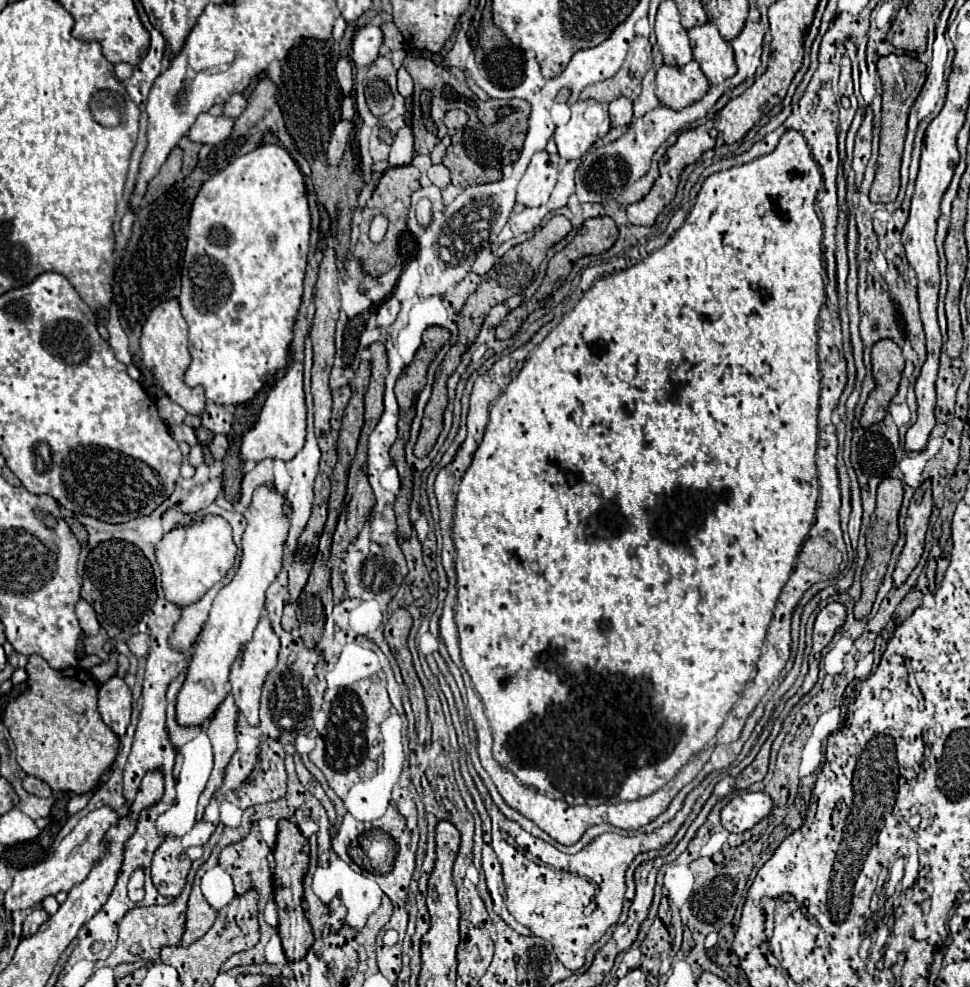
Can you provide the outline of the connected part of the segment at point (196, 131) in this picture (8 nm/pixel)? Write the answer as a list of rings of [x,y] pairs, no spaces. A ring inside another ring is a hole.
[[[199,114],[199,118],[193,122],[189,130],[189,140],[199,142],[199,144],[209,144],[215,146],[223,142],[233,130],[233,120],[225,116],[213,118],[211,114]]]

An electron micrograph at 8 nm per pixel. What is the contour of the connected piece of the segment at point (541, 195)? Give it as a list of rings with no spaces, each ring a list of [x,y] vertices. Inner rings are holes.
[[[547,150],[537,152],[531,158],[529,168],[519,182],[517,200],[523,202],[525,206],[545,204],[559,178],[559,162],[561,162],[559,154],[549,154]]]

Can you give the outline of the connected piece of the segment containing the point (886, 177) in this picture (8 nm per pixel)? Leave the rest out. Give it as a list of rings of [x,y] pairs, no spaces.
[[[889,54],[879,58],[877,72],[881,76],[883,84],[883,114],[881,114],[881,144],[879,144],[879,162],[877,162],[877,176],[871,186],[869,198],[873,202],[895,202],[899,192],[899,168],[901,168],[901,154],[903,154],[903,142],[907,132],[907,116],[909,108],[913,106],[915,98],[919,96],[927,72],[925,64],[911,56],[897,56]]]

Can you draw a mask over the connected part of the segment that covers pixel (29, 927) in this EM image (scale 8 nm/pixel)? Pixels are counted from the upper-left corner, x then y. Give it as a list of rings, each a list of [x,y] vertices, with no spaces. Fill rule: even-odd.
[[[43,908],[33,910],[33,912],[25,918],[25,922],[23,922],[23,934],[21,934],[21,938],[33,936],[33,934],[39,930],[39,926],[41,926],[41,924],[45,924],[49,918],[51,918],[51,916],[49,916]]]

